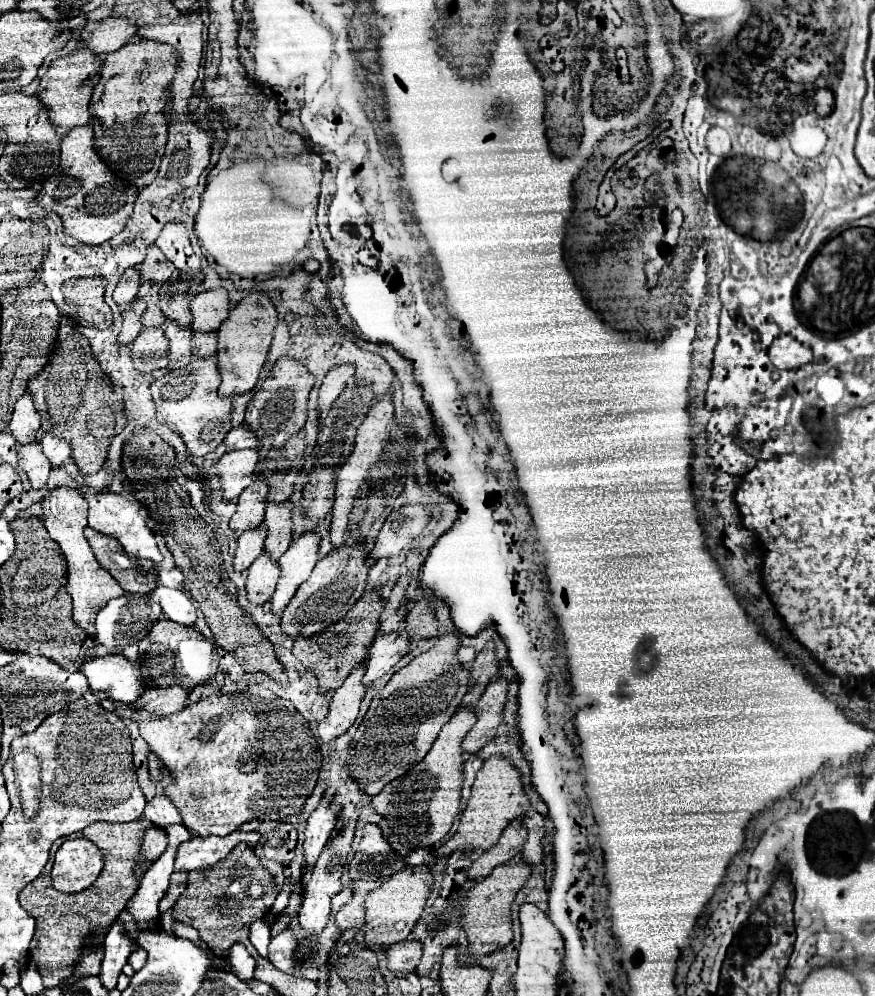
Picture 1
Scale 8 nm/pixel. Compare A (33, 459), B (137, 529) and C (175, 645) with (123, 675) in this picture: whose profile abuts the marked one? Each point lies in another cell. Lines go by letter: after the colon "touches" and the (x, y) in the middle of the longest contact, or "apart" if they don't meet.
A: apart
B: apart
C: touches (142, 674)

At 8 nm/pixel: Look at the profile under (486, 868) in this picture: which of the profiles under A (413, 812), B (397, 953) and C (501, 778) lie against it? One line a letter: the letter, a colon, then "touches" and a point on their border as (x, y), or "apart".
A: apart
B: apart
C: touches (500, 836)

